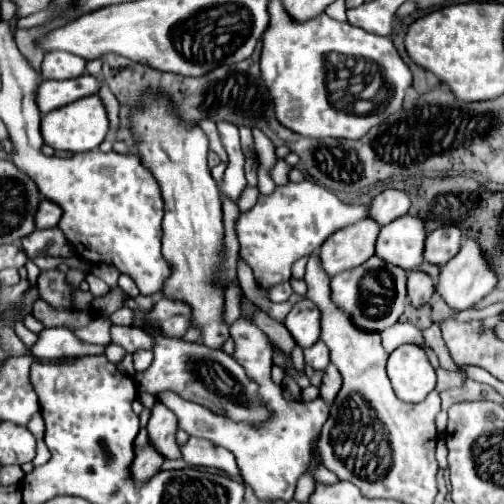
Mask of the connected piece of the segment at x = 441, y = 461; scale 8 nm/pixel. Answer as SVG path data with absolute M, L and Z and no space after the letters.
M443 434L436 445L436 458L440 469L446 469L448 466L447 461L448 449L446 446L446 436Z

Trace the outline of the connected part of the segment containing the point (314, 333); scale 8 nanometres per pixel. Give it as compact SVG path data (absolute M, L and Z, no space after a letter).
M301 300L285 318L285 326L301 348L309 348L319 340L319 310L311 300Z

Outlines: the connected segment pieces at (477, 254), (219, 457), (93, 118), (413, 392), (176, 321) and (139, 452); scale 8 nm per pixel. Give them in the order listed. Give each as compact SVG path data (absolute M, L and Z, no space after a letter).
M463 240L461 250L457 252L457 256L453 260L449 260L441 268L439 280L435 284L435 292L445 300L445 304L451 310L461 312L461 310L473 308L483 296L487 296L495 288L495 284L497 284L497 276L493 274L493 270L485 262L485 258L483 258L481 248L477 246L477 242L475 240Z
M189 438L181 446L181 454L189 466L217 468L217 470L223 470L225 474L229 474L231 478L239 476L239 466L237 466L237 460L233 458L233 454L229 454L229 450L225 450L225 448L213 446L213 442L209 442L209 440Z
M97 94L85 96L81 100L75 100L73 104L61 106L61 108L51 110L49 114L41 116L43 140L45 140L45 144L49 144L55 150L71 150L71 152L95 150L103 142L107 130L109 130L107 112L105 112L105 106Z
M403 344L391 352L387 374L397 398L403 402L421 402L435 388L435 370L415 344Z
M161 298L149 312L149 320L157 322L169 336L183 336L193 324L193 312L181 300Z
M141 428L141 432L135 438L135 460L133 460L133 476L137 480L151 478L157 470L161 470L161 464L165 462L163 454L159 454L153 444L149 442L147 428Z

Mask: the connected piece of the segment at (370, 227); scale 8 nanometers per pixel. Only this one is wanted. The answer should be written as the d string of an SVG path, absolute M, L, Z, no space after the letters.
M363 218L351 226L331 234L319 248L323 270L333 278L345 270L361 266L375 254L375 240L379 226L371 218Z

